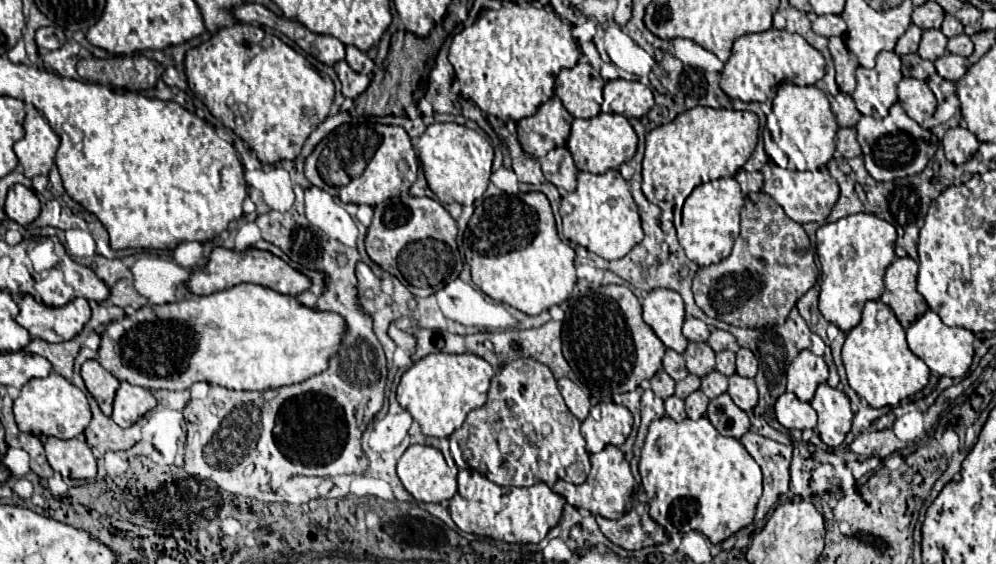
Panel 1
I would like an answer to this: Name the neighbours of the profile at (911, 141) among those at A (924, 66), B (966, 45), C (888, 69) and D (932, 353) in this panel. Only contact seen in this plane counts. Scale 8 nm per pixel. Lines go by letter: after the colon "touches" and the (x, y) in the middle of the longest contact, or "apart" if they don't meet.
A: apart
B: apart
C: touches (882, 117)
D: apart

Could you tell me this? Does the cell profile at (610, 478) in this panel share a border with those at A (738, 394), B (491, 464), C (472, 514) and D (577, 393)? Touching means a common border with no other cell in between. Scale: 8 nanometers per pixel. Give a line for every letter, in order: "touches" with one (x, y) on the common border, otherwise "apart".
A: apart
B: touches (574, 483)
C: touches (558, 494)
D: apart

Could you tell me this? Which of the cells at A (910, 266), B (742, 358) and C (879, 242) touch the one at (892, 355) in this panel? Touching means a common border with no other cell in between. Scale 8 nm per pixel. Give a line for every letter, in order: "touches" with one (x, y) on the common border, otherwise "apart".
A: touches (893, 313)
B: apart
C: touches (861, 313)

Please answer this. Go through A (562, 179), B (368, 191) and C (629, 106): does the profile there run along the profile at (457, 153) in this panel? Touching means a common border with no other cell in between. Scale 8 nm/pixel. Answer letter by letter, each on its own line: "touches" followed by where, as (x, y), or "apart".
A: apart
B: touches (417, 155)
C: apart

